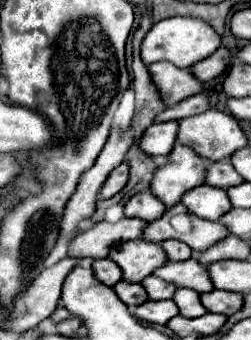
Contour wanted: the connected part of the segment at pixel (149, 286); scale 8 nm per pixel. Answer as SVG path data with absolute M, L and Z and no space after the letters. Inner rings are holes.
M156 275L146 277L146 279L142 281L142 285L144 285L148 297L150 297L150 299L156 299L156 301L158 301L158 299L172 299L174 293L176 293L176 289L178 289L176 285L166 283L166 281L158 279Z

